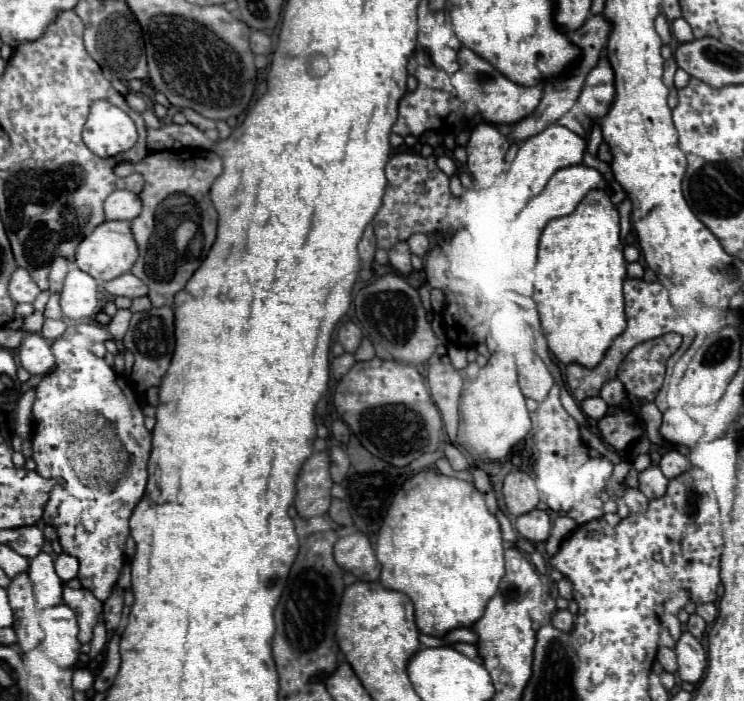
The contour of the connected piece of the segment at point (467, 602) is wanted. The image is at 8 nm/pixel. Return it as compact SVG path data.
M422 470L408 478L394 496L376 540L376 558L382 566L380 584L404 592L416 610L422 634L442 638L454 628L472 628L484 614L488 600L496 594L504 576L504 548L498 520L488 512L482 494L468 482Z

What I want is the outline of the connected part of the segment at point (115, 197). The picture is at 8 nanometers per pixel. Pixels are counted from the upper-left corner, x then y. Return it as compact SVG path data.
M114 190L104 202L104 212L108 220L134 220L140 210L142 200L130 190Z

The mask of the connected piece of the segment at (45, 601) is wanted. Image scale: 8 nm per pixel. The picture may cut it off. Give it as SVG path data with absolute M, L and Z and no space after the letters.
M40 552L36 558L32 558L28 576L34 584L34 598L38 610L62 604L62 588L66 586L66 582L54 572L54 560L50 554Z

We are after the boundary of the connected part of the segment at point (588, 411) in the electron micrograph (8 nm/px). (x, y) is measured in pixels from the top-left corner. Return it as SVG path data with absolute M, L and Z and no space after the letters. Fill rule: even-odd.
M586 398L582 404L582 410L584 410L584 414L588 416L588 418L592 418L594 422L598 422L598 420L602 420L606 414L608 414L608 404L602 400L602 398Z

